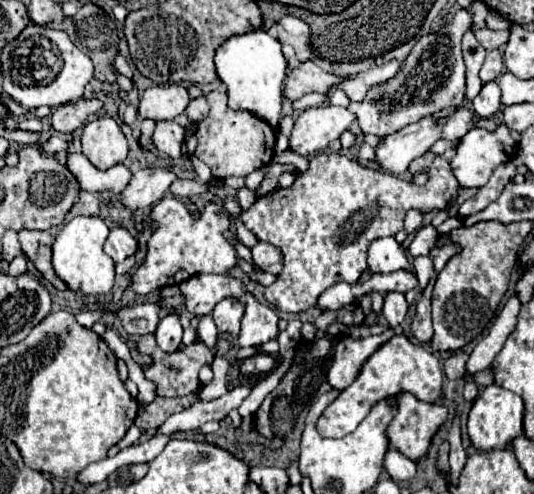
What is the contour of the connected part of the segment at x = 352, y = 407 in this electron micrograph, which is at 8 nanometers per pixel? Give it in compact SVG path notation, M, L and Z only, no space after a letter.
M395 334L365 360L353 384L345 388L323 410L323 414L317 420L317 432L325 438L343 438L361 424L361 420L369 414L373 404L377 404L379 400L385 400L403 392L411 392L421 402L435 402L441 396L441 386L443 386L443 372L441 372L439 360L431 352L427 352L421 344L411 342L409 336Z

